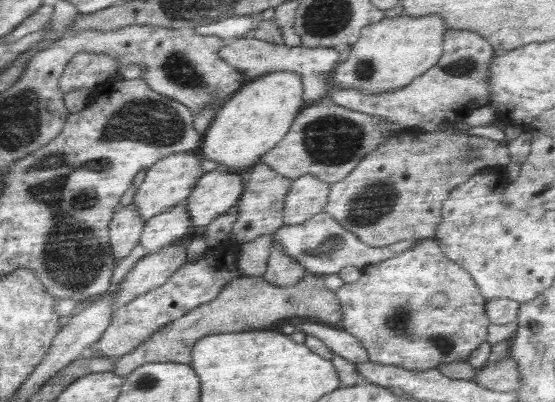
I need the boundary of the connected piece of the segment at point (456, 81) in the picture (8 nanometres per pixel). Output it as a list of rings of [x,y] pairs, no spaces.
[[[448,29],[442,41],[444,51],[436,66],[415,78],[400,90],[390,90],[374,96],[362,96],[358,90],[340,88],[330,94],[335,104],[356,110],[356,112],[380,116],[394,124],[414,128],[431,129],[445,122],[453,123],[468,116],[476,108],[488,105],[490,89],[488,80],[490,58],[498,52],[490,41],[472,31]]]

